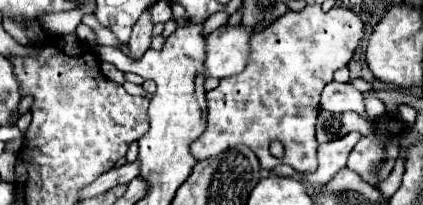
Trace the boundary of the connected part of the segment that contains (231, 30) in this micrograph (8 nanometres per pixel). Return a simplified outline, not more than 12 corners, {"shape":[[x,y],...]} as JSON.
{"shape":[[256,27],[208,35],[206,77],[238,75]]}

